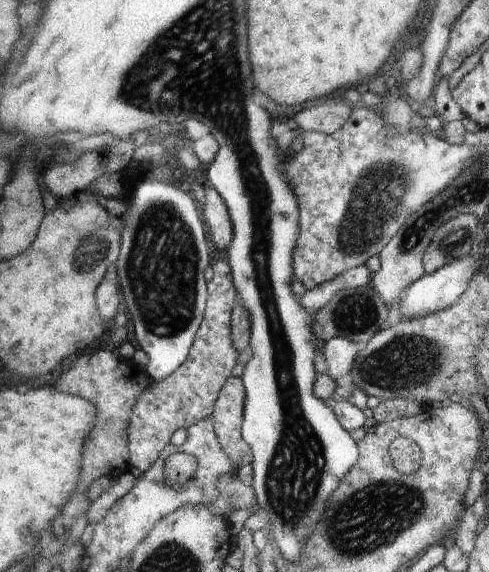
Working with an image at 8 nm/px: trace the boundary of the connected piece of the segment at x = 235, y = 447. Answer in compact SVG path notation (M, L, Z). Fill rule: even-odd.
M232 376L220 391L215 412L211 415L224 453L228 454L232 465L238 468L254 461L252 448L243 436L246 398L243 379Z

